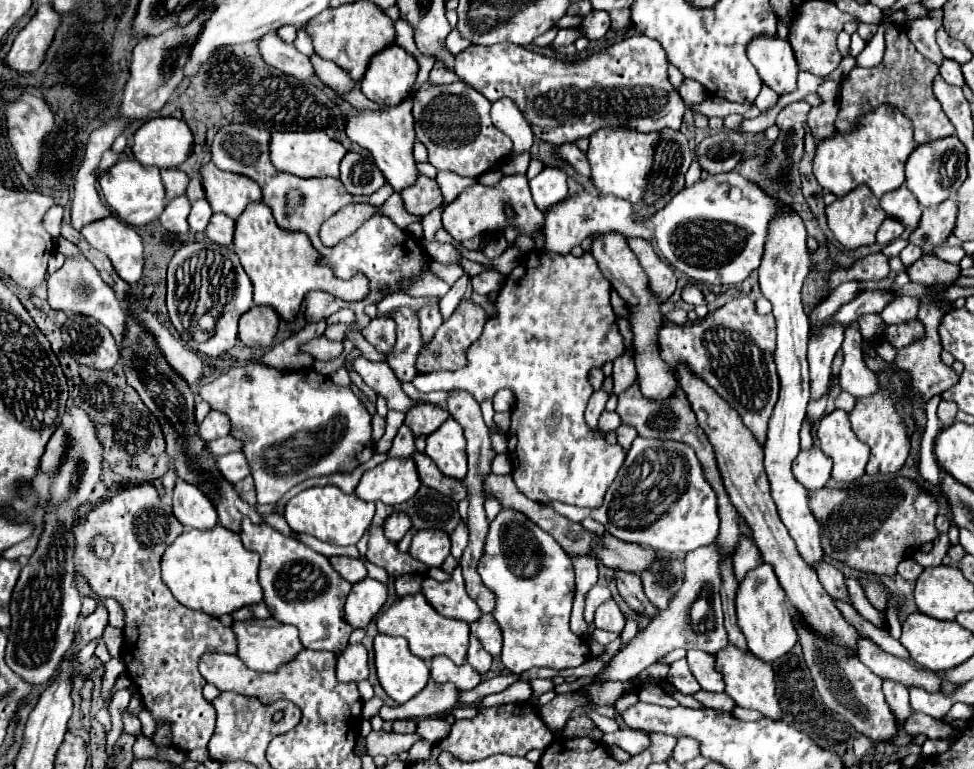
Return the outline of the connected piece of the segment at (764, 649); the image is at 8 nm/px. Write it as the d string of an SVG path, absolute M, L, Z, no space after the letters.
M760 564L758 568L750 570L738 584L736 612L738 626L748 640L748 650L764 662L774 662L776 658L788 654L798 640L798 632L794 628L792 614L786 604L786 594L770 564Z

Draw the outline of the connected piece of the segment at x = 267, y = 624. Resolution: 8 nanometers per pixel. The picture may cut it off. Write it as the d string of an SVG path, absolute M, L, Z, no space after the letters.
M266 618L266 620L242 620L242 622L234 622L232 624L232 632L236 634L236 644L238 644L238 652L236 656L250 668L250 670L258 670L258 672L274 672L280 664L286 664L288 660L292 660L300 650L300 638L298 638L298 630L294 626L276 622L274 618Z

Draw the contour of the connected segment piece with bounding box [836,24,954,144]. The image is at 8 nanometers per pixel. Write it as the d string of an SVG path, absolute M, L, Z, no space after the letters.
M894 24L888 26L884 32L884 40L886 40L886 52L882 62L874 68L854 68L842 82L840 112L836 118L838 132L852 130L854 120L866 114L868 110L876 108L878 104L890 104L912 120L914 140L918 144L954 134L952 122L948 122L942 104L932 94L932 82L938 76L938 66L928 58L924 58L920 52L916 52L912 42L908 40L908 34L904 34L902 26L894 26Z

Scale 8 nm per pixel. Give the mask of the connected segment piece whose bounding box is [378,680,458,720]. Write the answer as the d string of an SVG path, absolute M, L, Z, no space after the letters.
M428 682L428 686L416 694L410 702L400 704L396 708L382 706L379 716L382 720L402 720L402 718L430 718L430 716L442 716L448 714L458 706L458 690L452 684L436 684Z

